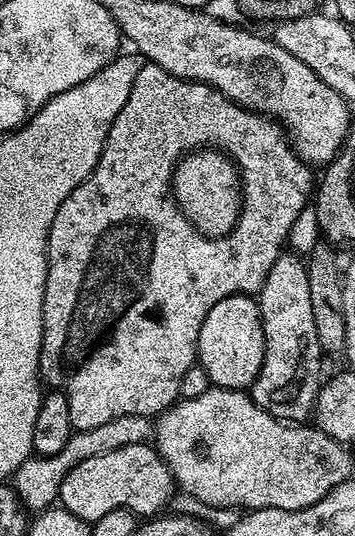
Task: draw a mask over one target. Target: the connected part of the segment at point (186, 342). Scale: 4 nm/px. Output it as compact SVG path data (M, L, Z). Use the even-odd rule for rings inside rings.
M144 63L141 71L137 71L137 79L133 79L133 91L129 91L129 99L125 99L125 107L121 107L121 115L113 119L113 127L109 127L109 135L105 139L105 147L101 151L101 159L97 167L77 186L57 207L57 215L53 215L53 223L47 236L47 278L45 279L45 295L43 296L43 342L39 352L39 376L56 390L65 391L69 403L69 419L75 431L89 431L93 427L101 427L101 423L109 423L109 419L121 415L141 415L154 418L163 414L168 408L180 400L179 388L181 378L191 365L196 364L199 351L199 332L201 323L205 323L205 315L213 311L221 299L240 295L255 295L265 283L273 263L277 263L279 254L284 252L287 236L291 228L299 221L303 208L308 208L309 198L313 193L312 166L302 161L291 148L282 128L270 117L261 113L252 113L242 109L235 101L212 85L200 81L186 81L161 67ZM214 147L222 151L234 162L238 169L238 177L242 188L242 205L235 226L223 237L207 237L199 233L187 221L187 217L176 205L172 197L172 172L183 160L188 150L202 150Z

